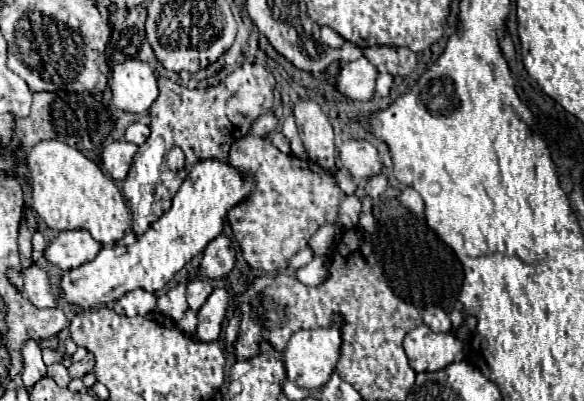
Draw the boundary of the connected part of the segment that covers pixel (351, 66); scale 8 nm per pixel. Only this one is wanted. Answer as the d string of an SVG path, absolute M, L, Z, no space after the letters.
M360 57L342 67L338 77L338 89L352 101L370 101L374 95L376 77L376 67L366 57Z

